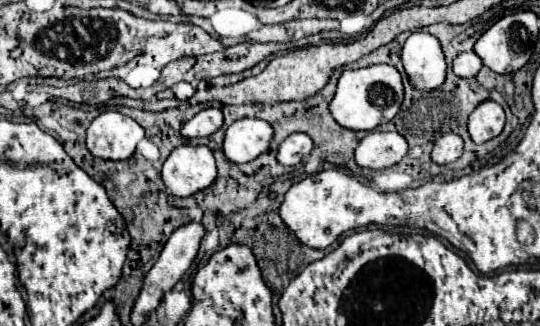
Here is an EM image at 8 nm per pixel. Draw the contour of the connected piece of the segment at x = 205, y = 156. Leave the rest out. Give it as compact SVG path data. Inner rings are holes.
M181 145L171 151L161 169L161 179L177 197L189 197L213 185L217 167L213 151L205 145Z

